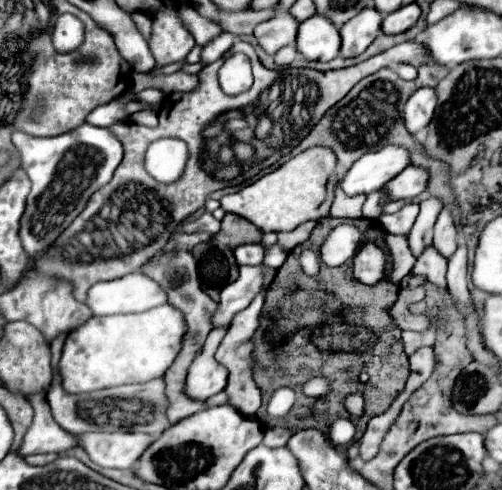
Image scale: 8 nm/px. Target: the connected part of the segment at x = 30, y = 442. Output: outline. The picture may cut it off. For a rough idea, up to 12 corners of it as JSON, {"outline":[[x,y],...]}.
{"outline":[[45,393],[26,399],[34,408],[32,426],[18,450],[60,454],[76,438],[54,422]]}

